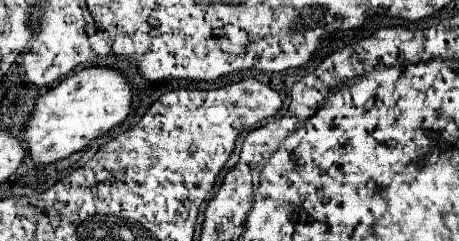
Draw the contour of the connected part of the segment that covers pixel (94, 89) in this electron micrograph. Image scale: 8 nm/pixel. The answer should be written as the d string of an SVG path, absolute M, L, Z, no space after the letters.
M82 69L36 99L34 111L24 123L22 141L26 141L28 153L34 163L48 165L66 159L68 155L82 151L88 141L122 123L130 113L130 101L132 89L124 75L114 69Z

